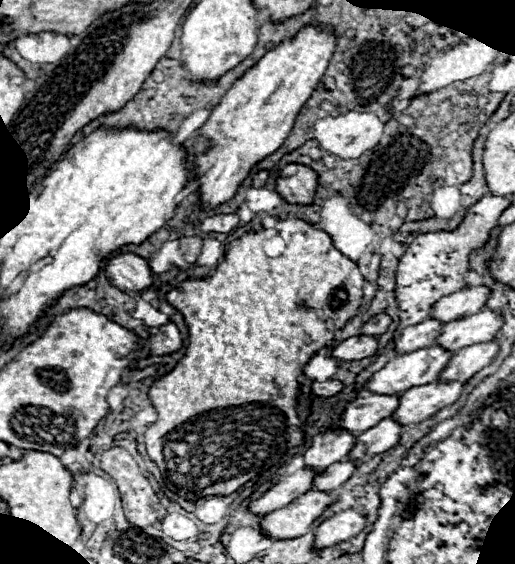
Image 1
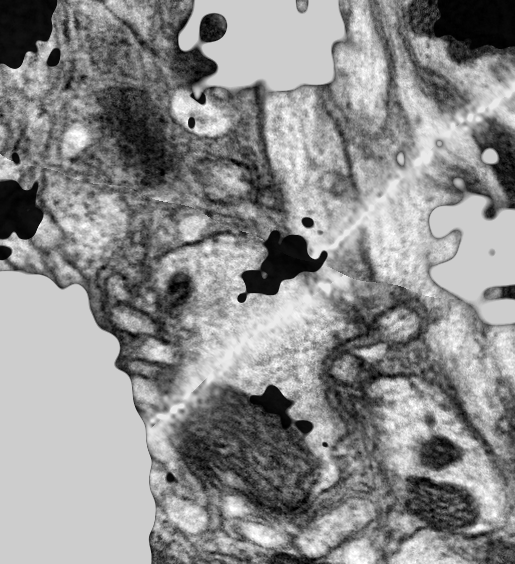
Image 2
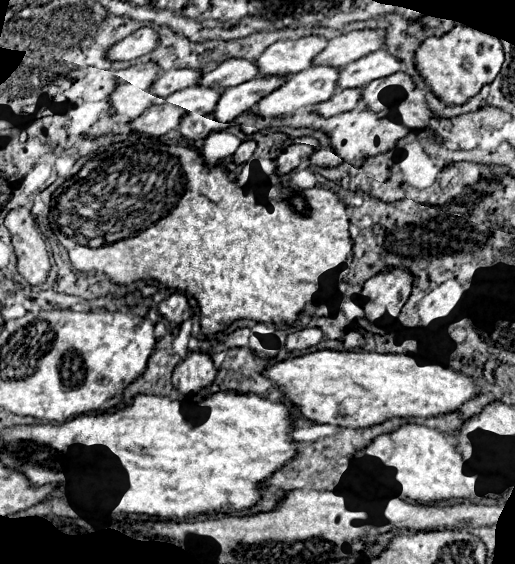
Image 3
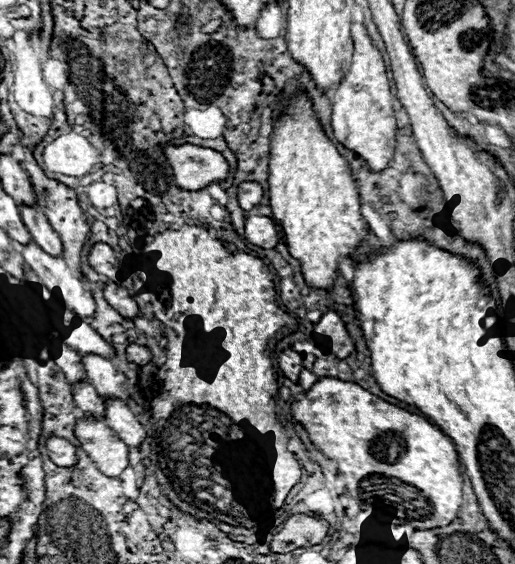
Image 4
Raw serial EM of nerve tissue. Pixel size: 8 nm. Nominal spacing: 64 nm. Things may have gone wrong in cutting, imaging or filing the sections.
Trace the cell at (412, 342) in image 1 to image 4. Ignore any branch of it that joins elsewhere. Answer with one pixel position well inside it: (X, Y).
(42, 233)

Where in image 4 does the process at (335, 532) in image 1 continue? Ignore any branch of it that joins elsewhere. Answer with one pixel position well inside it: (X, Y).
(62, 453)

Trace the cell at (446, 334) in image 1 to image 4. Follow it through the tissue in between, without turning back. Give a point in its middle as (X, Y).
(2, 209)

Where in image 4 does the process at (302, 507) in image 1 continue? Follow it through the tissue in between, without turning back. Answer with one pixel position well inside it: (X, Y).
(113, 457)

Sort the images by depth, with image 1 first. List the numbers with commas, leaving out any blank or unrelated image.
1, 2, 3, 4

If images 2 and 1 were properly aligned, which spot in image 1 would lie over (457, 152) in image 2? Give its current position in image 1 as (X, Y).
(105, 110)

